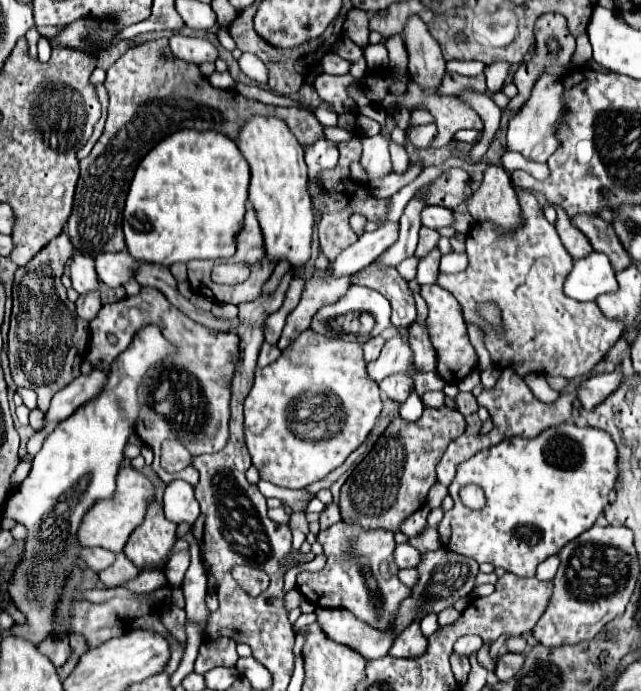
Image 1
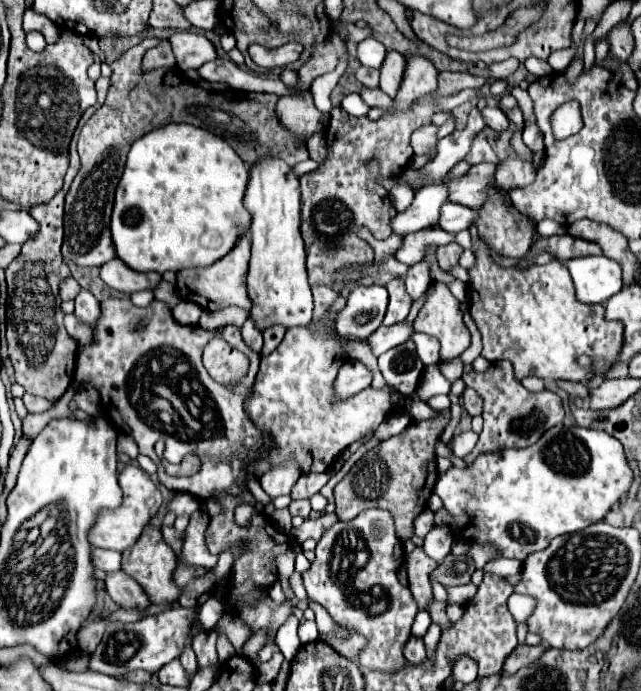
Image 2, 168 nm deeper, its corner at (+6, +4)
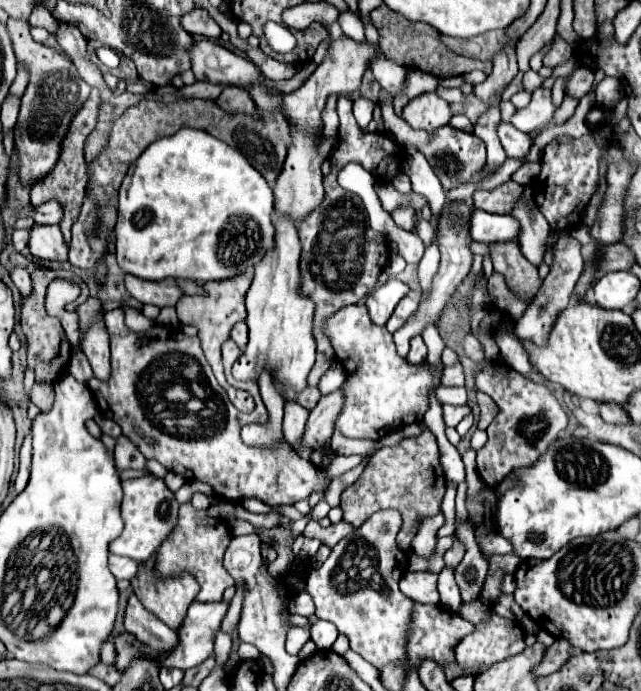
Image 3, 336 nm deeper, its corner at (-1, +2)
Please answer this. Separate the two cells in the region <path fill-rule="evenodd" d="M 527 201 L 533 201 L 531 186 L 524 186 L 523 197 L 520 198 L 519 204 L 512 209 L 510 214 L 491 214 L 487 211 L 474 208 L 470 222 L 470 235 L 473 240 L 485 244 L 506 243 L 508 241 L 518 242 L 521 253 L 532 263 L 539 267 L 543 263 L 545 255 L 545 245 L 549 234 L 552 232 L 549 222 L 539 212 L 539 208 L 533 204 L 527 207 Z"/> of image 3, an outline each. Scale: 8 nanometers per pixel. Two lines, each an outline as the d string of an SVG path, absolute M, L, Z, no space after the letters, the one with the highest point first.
M524 186L523 197L519 204L512 209L510 215L515 217L521 225L521 234L518 237L518 245L521 253L532 263L539 267L543 263L545 245L549 234L552 232L549 222L539 212L539 208L533 204L527 207L527 201L533 201L531 186Z
M474 208L470 222L470 235L473 240L485 244L518 242L521 225L510 214L491 214Z

